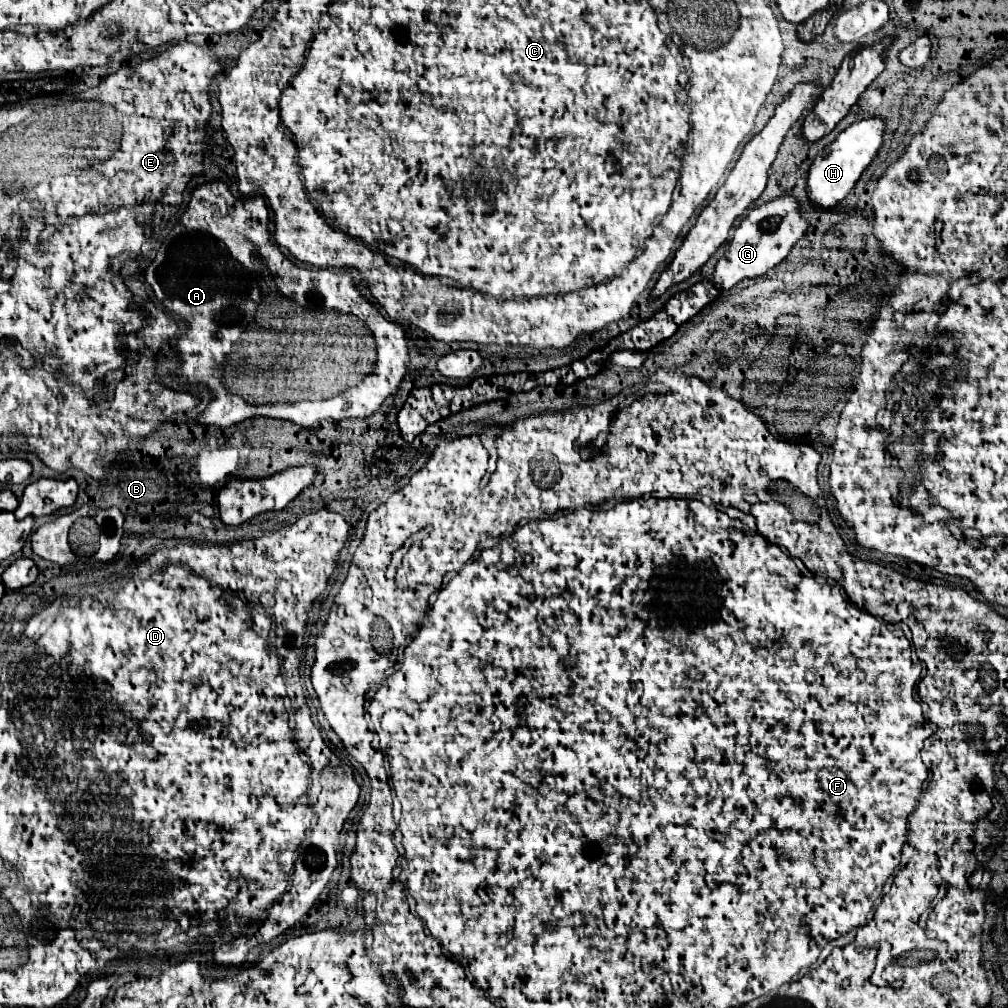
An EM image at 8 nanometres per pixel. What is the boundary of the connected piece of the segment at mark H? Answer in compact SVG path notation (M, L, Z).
M879 117L863 119L859 123L849 125L843 133L839 133L839 137L829 147L825 147L811 163L809 177L807 177L809 199L823 209L829 209L829 207L835 207L837 203L841 203L843 197L847 197L853 191L853 187L861 179L863 171L877 157L877 153L883 145L883 133L885 133L885 121Z

